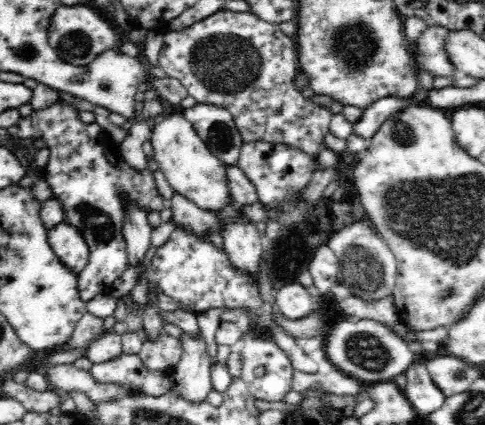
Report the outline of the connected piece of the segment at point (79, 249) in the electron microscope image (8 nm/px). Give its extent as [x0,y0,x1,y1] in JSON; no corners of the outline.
[47,221,90,275]

